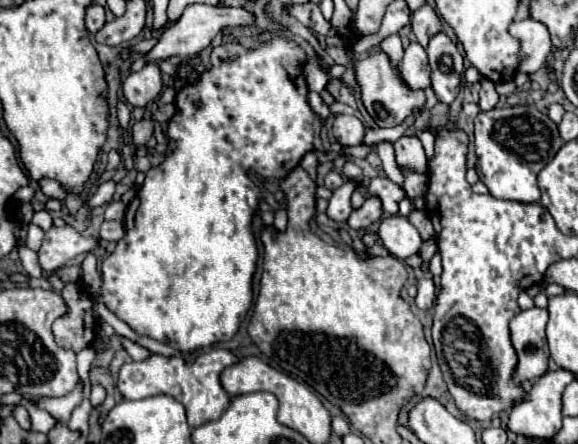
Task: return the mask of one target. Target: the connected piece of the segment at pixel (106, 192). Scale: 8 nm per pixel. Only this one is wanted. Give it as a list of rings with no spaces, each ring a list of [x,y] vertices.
[[[109,179],[109,181],[105,181],[105,183],[101,183],[101,187],[99,187],[99,191],[91,197],[91,201],[89,201],[89,205],[91,205],[91,209],[93,207],[97,207],[97,205],[103,205],[103,203],[109,203],[111,201],[111,197],[113,197],[113,193],[115,193],[115,181],[113,179]]]

